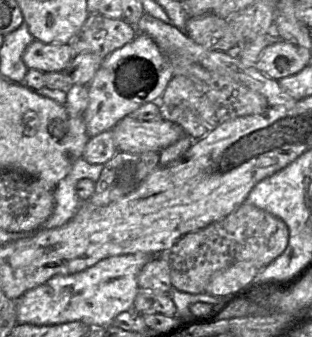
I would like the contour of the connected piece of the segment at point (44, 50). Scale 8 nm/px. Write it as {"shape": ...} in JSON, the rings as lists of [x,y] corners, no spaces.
{"shape":[[[34,40],[25,50],[23,61],[28,69],[43,73],[62,72],[70,64],[74,53],[67,43],[45,44]]]}

